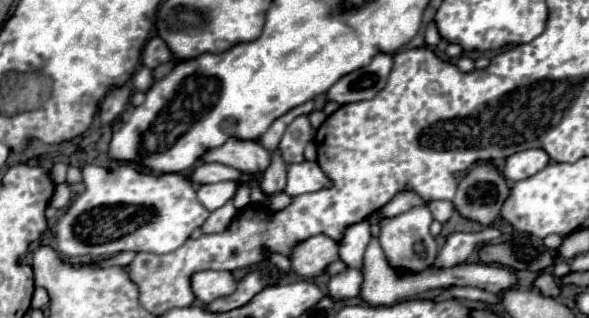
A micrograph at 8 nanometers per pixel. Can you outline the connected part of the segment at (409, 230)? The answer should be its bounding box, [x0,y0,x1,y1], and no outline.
[373,208,439,272]

